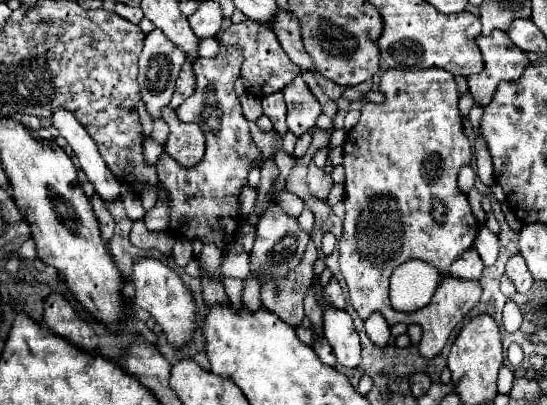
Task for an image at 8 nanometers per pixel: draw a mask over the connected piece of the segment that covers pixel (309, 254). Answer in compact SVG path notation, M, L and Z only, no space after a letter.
M313 239L305 249L305 255L295 271L291 271L283 279L265 279L261 287L261 301L263 307L271 307L285 323L299 327L305 311L303 311L303 297L307 289L313 285L313 263L317 259L317 247Z

